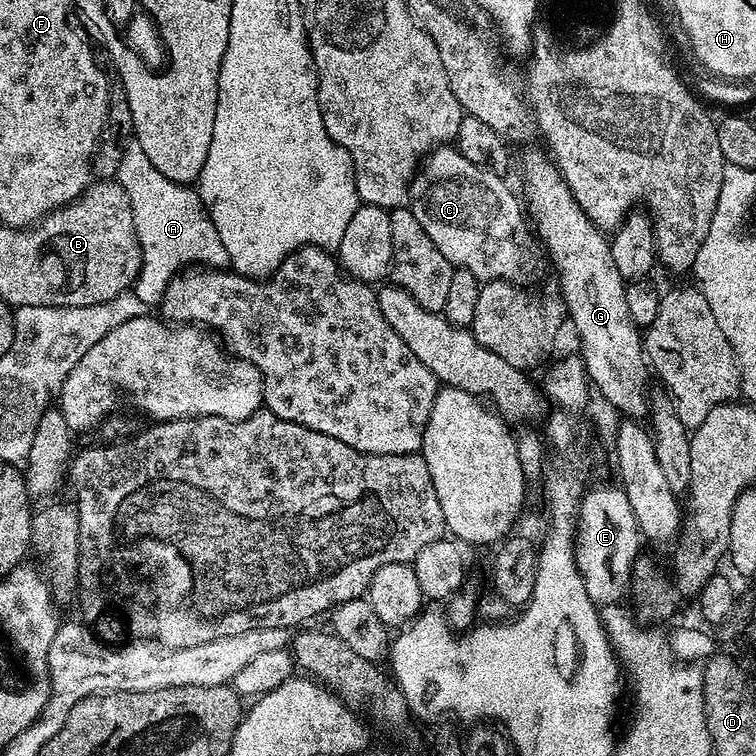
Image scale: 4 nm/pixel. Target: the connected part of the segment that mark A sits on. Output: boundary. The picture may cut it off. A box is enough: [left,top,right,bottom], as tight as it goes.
[115,138,229,282]

